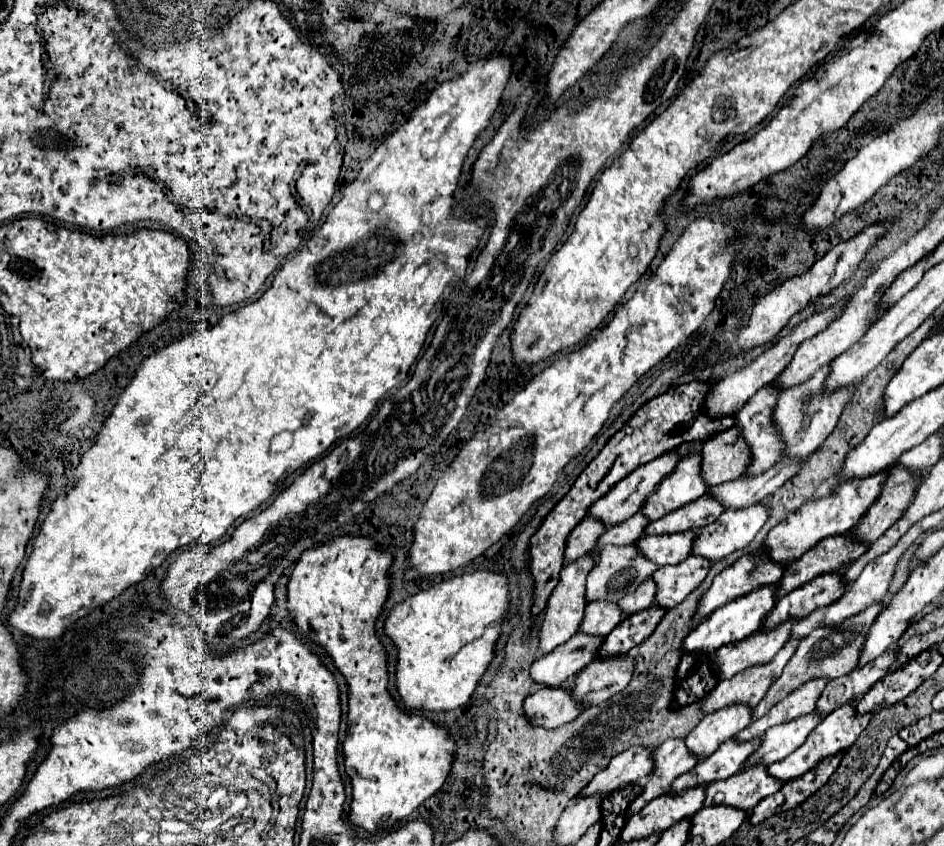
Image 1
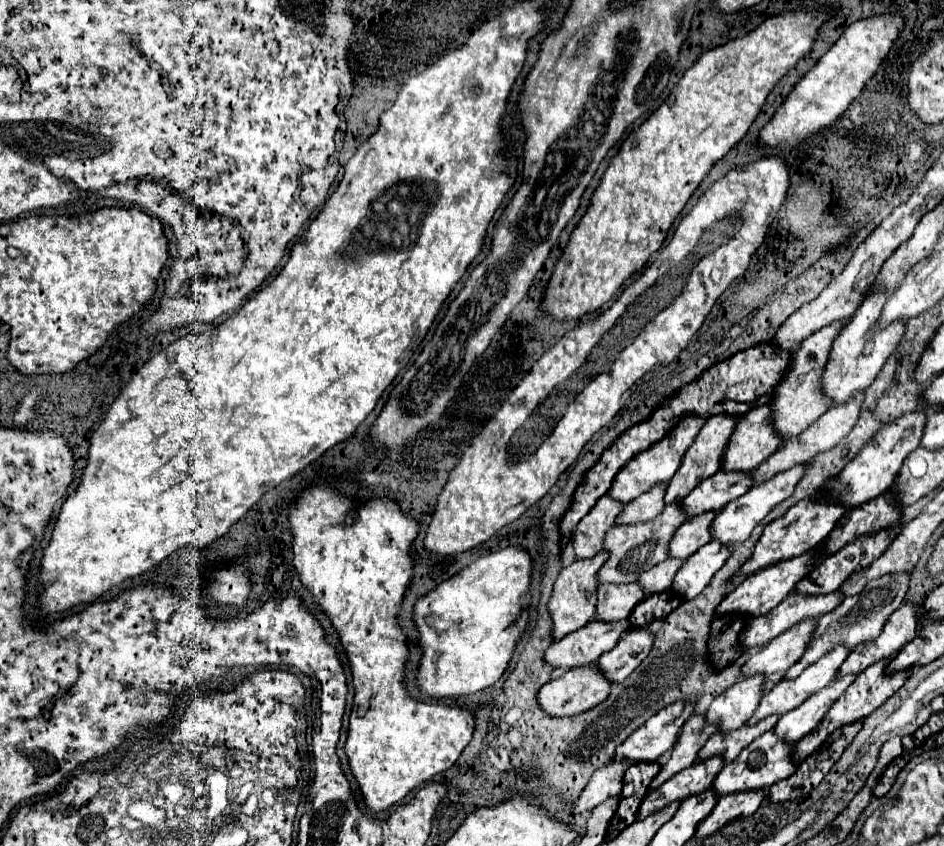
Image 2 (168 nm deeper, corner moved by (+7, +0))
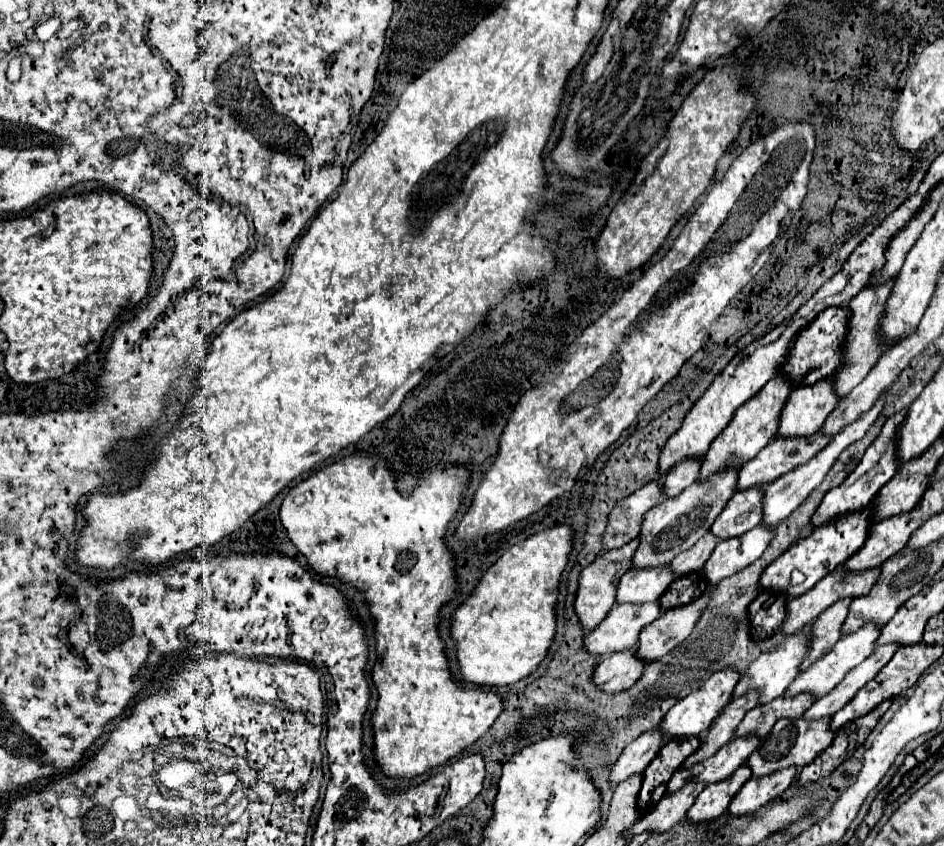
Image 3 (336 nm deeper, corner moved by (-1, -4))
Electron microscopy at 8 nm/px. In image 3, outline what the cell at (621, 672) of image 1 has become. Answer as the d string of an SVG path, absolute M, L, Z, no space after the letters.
M706 591L690 605L664 611L660 619L646 625L646 629L642 629L638 637L636 657L642 657L642 661L646 661L648 665L664 657L678 643L682 643L692 633L702 609L706 609L708 605L708 599L710 599L710 591Z

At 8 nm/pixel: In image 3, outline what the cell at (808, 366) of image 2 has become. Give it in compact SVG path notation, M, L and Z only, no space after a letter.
M892 279L884 285L864 287L856 297L852 297L848 301L850 319L848 319L848 335L842 345L842 365L830 377L834 381L834 391L838 393L838 399L846 397L846 393L850 393L850 389L854 389L854 385L858 385L868 375L868 371L874 367L874 363L878 361L882 351L886 351L886 347L888 347L888 345L882 345L880 341L876 341L876 329L878 329L878 319L882 315L886 297L890 295L890 289L892 289Z

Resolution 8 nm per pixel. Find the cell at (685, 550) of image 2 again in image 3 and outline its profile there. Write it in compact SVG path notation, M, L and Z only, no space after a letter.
M762 487L746 489L736 493L724 507L724 511L716 517L710 533L724 541L730 537L738 537L750 529L754 529L762 521Z

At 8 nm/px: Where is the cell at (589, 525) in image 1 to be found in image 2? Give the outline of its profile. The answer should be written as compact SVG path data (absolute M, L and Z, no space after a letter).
M606 493L596 501L590 513L574 527L572 545L580 559L594 557L596 553L602 551L604 535L616 523L616 517L620 515L622 509L624 505Z

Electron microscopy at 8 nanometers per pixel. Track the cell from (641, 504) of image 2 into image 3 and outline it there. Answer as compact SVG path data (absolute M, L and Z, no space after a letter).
M682 461L672 467L664 479L664 497L674 497L698 479L700 461Z

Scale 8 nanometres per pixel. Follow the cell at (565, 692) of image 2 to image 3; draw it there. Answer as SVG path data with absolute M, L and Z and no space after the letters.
M622 651L604 657L604 661L596 665L592 681L604 693L618 693L632 687L642 677L642 669L644 665L632 651Z

